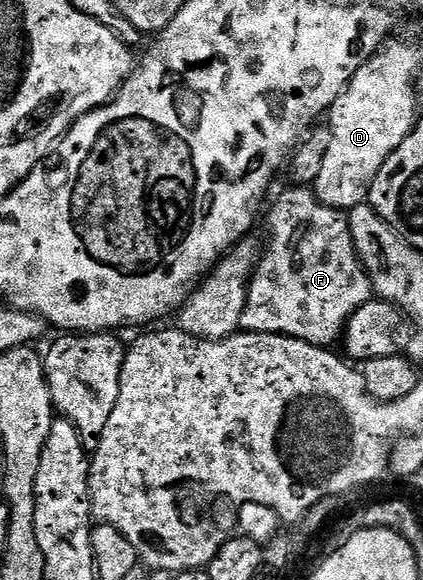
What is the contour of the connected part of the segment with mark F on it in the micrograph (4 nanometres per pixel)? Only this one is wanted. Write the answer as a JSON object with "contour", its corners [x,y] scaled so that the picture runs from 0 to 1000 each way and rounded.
{"contour":[[[690,321],[683,331],[671,331],[652,345],[652,353],[634,366],[634,393],[643,398],[643,416],[634,421],[634,429],[622,429],[612,443],[605,467],[598,469],[593,483],[586,484],[586,512],[582,528],[572,534],[567,566],[579,572],[626,572],[629,576],[657,576],[660,579],[683,579],[704,583],[714,590],[733,590],[759,597],[785,597],[785,591],[801,588],[813,578],[813,562],[823,557],[827,541],[846,534],[870,517],[882,516],[879,488],[865,472],[865,466],[851,457],[851,447],[842,436],[837,417],[827,410],[827,390],[823,388],[820,371],[806,360],[771,355],[747,340],[745,329],[728,321]]]}

